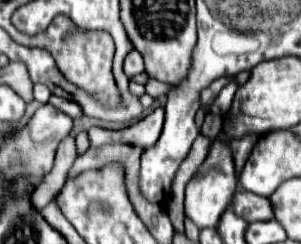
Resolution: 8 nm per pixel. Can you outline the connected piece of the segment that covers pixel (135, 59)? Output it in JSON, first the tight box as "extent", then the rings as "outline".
{"extent":[125,49,145,79],"outline":[[[133,49],[129,55],[127,55],[127,59],[125,59],[125,73],[129,75],[129,79],[133,79],[135,75],[139,75],[139,73],[143,73],[145,71],[145,65],[143,65],[143,57]]]}

